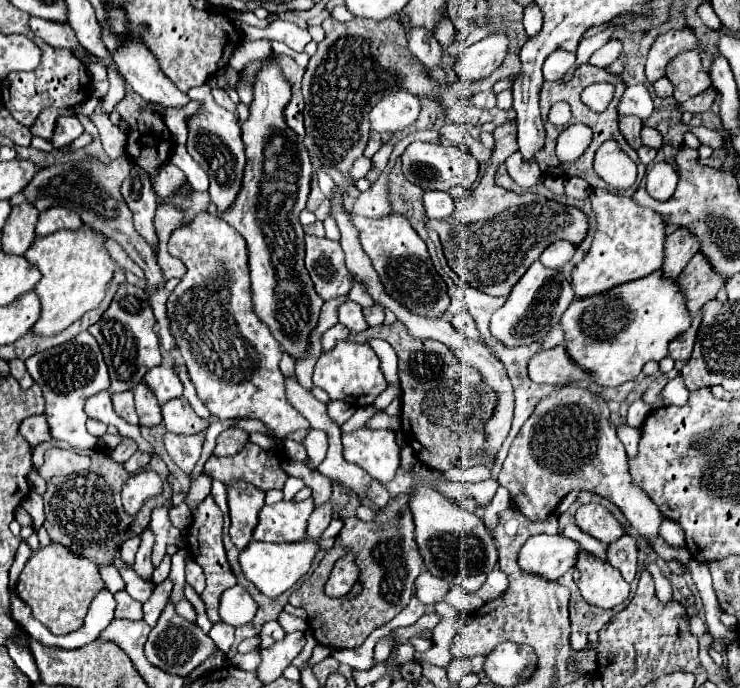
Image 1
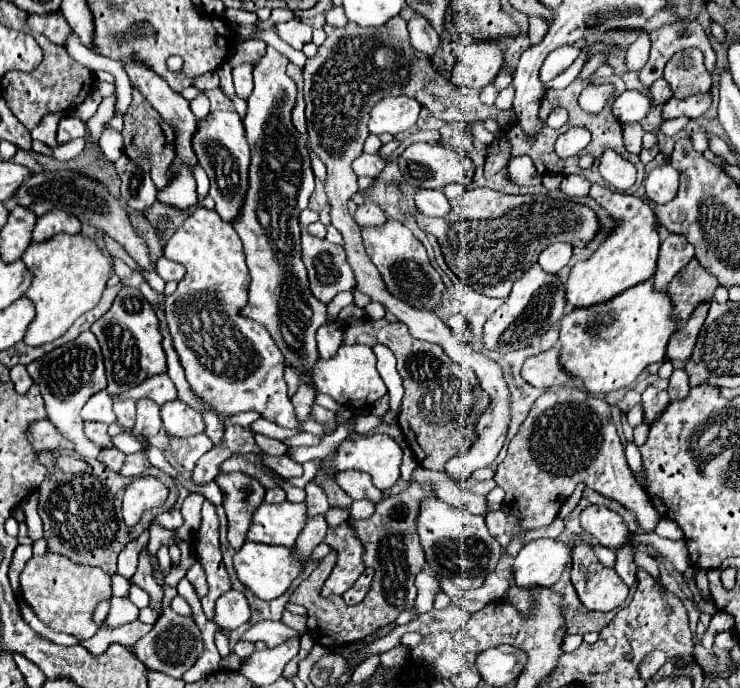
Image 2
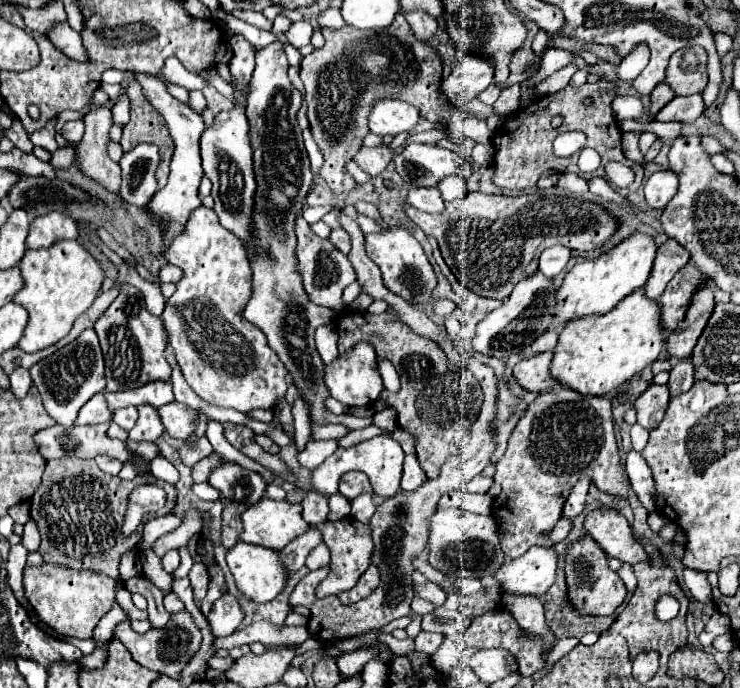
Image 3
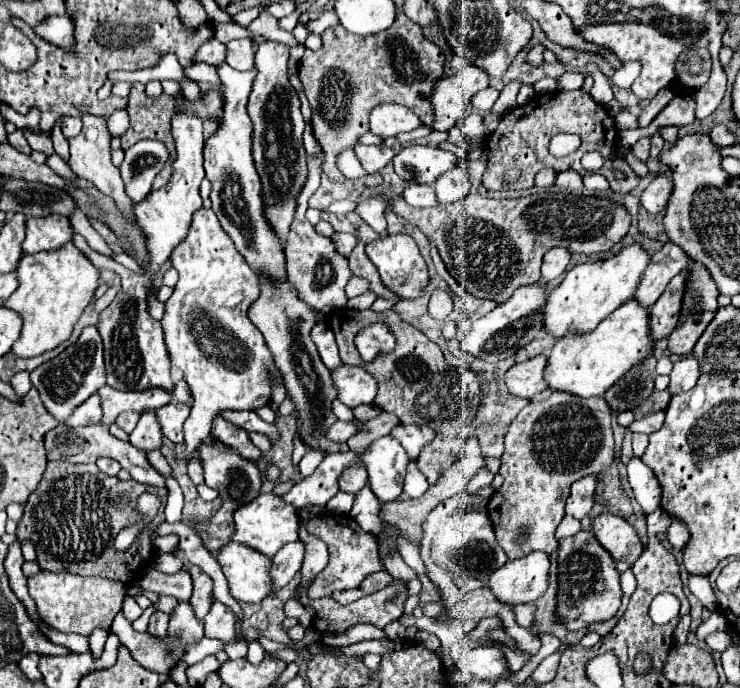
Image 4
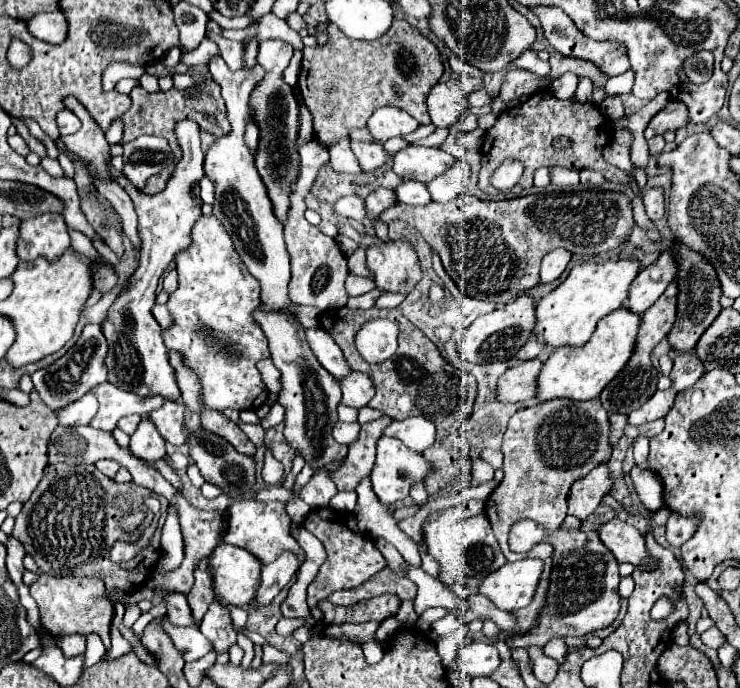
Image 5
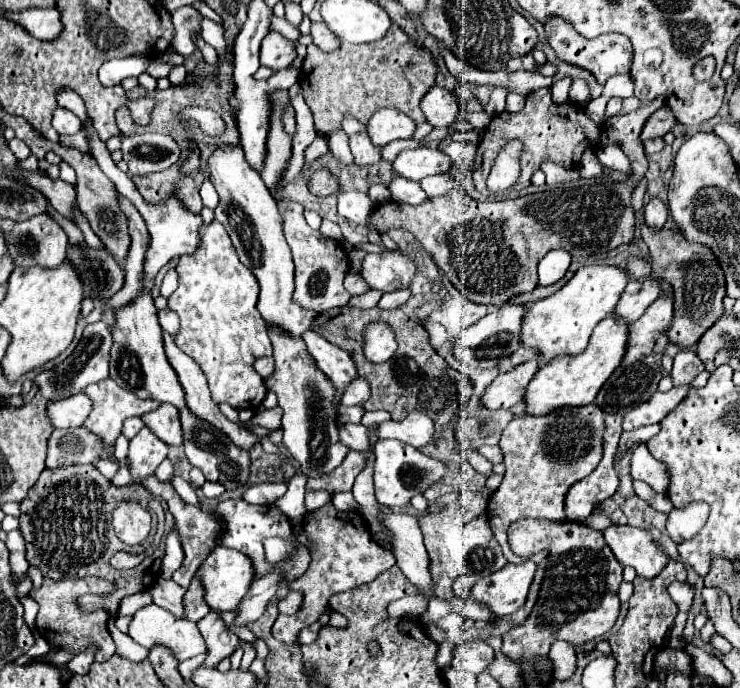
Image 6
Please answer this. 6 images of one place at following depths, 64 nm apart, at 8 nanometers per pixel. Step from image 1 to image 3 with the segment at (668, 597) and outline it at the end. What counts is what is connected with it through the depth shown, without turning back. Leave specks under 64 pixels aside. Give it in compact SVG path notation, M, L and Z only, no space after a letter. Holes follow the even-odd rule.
M612 508L592 510L584 520L584 528L608 556L630 564L650 560L646 550L634 540L632 528L626 518Z

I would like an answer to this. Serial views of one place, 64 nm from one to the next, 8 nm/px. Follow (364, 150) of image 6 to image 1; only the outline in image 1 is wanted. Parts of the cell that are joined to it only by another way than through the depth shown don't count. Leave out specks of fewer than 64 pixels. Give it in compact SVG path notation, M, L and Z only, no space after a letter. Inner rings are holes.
M366 156L354 160L354 164L352 164L352 168L350 168L350 178L352 178L352 180L362 178L362 176L370 170L370 166L372 166L372 162L370 162L370 158L366 158Z

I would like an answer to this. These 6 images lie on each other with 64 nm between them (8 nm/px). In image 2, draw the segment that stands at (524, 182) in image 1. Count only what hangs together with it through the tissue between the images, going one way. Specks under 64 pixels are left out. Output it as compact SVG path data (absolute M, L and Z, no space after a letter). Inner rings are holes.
M514 156L508 164L508 172L518 186L538 186L542 182L542 176L536 172L534 162L528 156Z

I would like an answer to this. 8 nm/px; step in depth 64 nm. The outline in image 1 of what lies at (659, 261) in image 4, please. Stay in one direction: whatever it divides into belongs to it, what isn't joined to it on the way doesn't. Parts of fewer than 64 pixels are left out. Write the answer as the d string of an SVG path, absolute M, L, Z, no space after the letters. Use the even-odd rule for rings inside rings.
M678 228L676 232L668 234L662 270L668 274L668 278L676 278L698 250L700 240L694 238L694 232L690 228Z

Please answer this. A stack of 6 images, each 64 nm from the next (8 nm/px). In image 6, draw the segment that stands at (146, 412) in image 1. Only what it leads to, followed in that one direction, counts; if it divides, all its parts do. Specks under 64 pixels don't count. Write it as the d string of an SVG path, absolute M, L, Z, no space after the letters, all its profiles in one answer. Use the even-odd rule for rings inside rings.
M144 426L130 440L128 464L130 464L132 480L138 480L138 478L152 474L166 456L168 456L168 446Z

